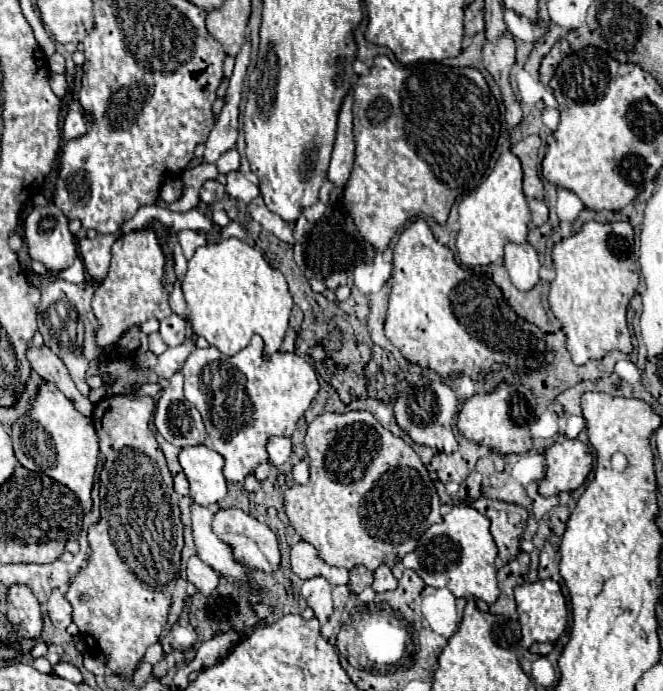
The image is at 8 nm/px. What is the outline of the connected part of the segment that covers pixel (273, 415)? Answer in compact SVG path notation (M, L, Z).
M253 336L251 344L235 356L225 356L215 346L195 348L183 364L185 398L201 412L213 448L225 458L223 474L229 482L242 483L247 474L255 472L257 464L267 460L265 444L269 436L291 436L295 432L297 420L309 408L311 400L319 390L317 372L307 360L299 358L297 354L281 354L281 352L273 354L269 360L263 360L261 350L263 350L261 336Z

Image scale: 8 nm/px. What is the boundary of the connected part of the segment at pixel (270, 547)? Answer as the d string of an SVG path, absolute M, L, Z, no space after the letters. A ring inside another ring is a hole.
M221 508L219 512L215 512L213 516L213 532L217 536L221 536L221 540L225 540L225 544L229 544L233 548L233 554L237 556L237 560L249 564L251 568L259 568L265 572L277 570L279 568L279 548L277 548L277 536L261 522L257 522L255 518L251 518L249 514L245 514L239 508Z

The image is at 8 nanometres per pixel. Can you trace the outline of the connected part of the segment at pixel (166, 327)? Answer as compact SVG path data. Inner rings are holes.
M171 314L169 318L161 320L159 332L167 346L179 346L185 342L185 320L179 318L177 314Z

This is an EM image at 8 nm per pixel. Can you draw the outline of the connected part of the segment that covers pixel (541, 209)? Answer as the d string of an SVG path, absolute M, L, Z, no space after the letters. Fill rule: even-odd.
M529 200L529 208L531 208L531 222L535 226L541 226L547 222L547 206L541 200Z

